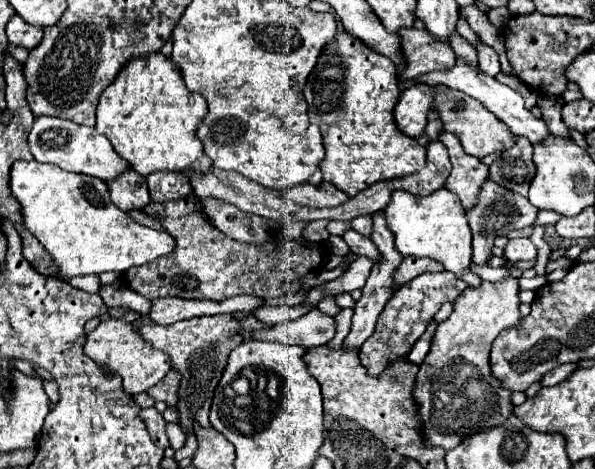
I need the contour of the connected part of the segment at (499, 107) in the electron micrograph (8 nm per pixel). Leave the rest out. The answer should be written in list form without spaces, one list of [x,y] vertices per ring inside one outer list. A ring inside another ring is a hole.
[[[460,59],[456,61],[456,65],[450,71],[434,71],[434,73],[430,73],[426,77],[420,77],[418,81],[426,83],[426,85],[438,85],[438,83],[440,85],[448,85],[452,89],[458,89],[458,91],[462,91],[462,93],[478,99],[488,111],[492,111],[500,121],[504,121],[514,135],[524,135],[532,143],[542,141],[550,133],[548,127],[546,127],[546,123],[542,119],[536,119],[528,109],[524,109],[524,101],[522,101],[522,97],[516,91],[512,91],[510,87],[498,83],[494,77],[488,77],[488,75],[478,73],[476,69],[464,65],[464,61],[460,61]]]

